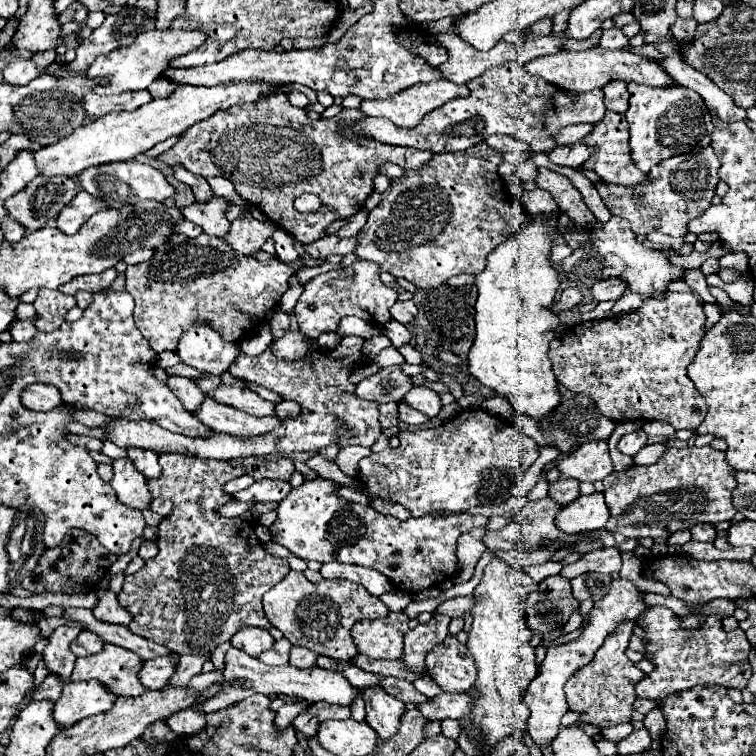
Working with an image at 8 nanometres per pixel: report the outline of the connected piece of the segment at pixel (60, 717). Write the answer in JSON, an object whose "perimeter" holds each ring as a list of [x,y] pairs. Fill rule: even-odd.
{"perimeter":[[[97,680],[69,682],[61,698],[53,706],[53,720],[57,726],[71,726],[87,716],[103,714],[115,704],[115,696]]]}

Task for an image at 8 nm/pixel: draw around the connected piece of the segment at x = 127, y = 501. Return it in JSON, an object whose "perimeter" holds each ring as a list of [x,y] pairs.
{"perimeter":[[[127,458],[115,460],[113,470],[115,476],[111,480],[111,486],[117,494],[117,500],[121,500],[121,504],[139,512],[147,510],[151,506],[151,494],[145,476],[141,476],[141,472],[137,472],[133,462]]]}

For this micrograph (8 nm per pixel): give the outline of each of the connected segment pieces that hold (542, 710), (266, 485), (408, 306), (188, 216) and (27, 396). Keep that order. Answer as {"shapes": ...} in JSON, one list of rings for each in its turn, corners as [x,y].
{"shapes":[[[[623,578],[613,580],[607,596],[603,600],[599,600],[593,606],[593,610],[589,612],[589,626],[583,628],[581,636],[575,638],[573,642],[557,644],[557,646],[551,646],[547,650],[547,656],[545,656],[545,660],[539,666],[539,674],[529,684],[527,694],[525,694],[525,702],[527,702],[529,710],[531,710],[529,734],[531,734],[531,738],[535,740],[537,746],[551,744],[553,736],[557,736],[557,732],[559,732],[559,720],[569,710],[567,702],[565,702],[565,692],[563,692],[565,680],[569,680],[569,676],[573,676],[573,672],[577,672],[579,668],[583,668],[585,664],[589,664],[593,660],[595,652],[601,648],[601,644],[605,642],[605,638],[609,634],[613,634],[621,622],[625,622],[625,620],[637,622],[643,616],[643,612],[647,610],[647,604],[643,602],[643,594],[645,592],[639,590],[629,580],[623,580]]],[[[259,480],[255,484],[251,484],[249,488],[233,494],[235,500],[239,502],[279,502],[281,498],[285,498],[291,492],[289,482],[281,482],[281,480]]],[[[399,300],[391,308],[391,316],[393,316],[393,320],[397,320],[401,324],[413,324],[415,316],[417,316],[417,306],[413,304],[413,300],[407,300],[407,302]]],[[[217,196],[209,204],[191,204],[191,206],[183,208],[181,214],[185,216],[185,220],[201,226],[205,234],[223,238],[229,232],[229,226],[231,226],[229,220],[225,218],[225,208],[229,204],[231,204],[229,200]]],[[[31,384],[29,388],[25,388],[25,392],[21,392],[21,404],[35,412],[49,412],[61,402],[63,400],[57,388],[47,384]]]]}

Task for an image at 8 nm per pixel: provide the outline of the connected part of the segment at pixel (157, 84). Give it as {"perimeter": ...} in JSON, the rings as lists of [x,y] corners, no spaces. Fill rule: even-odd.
{"perimeter":[[[157,78],[147,90],[149,90],[149,94],[153,94],[153,98],[165,98],[165,96],[169,96],[173,90],[175,90],[177,86],[171,82],[165,82],[165,78]]]}

